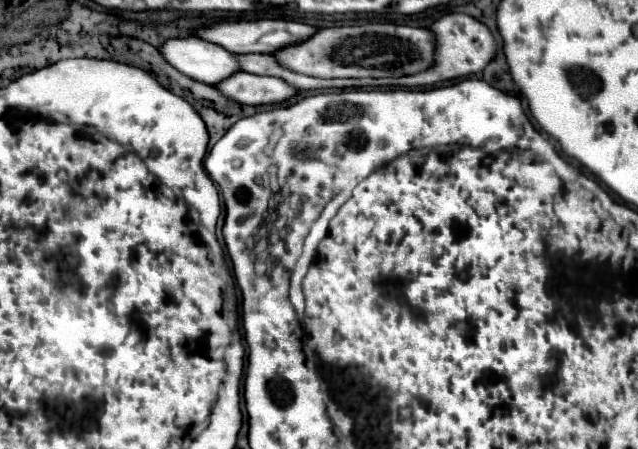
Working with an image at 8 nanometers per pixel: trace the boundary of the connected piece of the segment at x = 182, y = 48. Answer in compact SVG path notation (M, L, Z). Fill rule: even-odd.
M199 37L169 39L161 53L175 69L207 85L217 85L239 71L235 53Z

